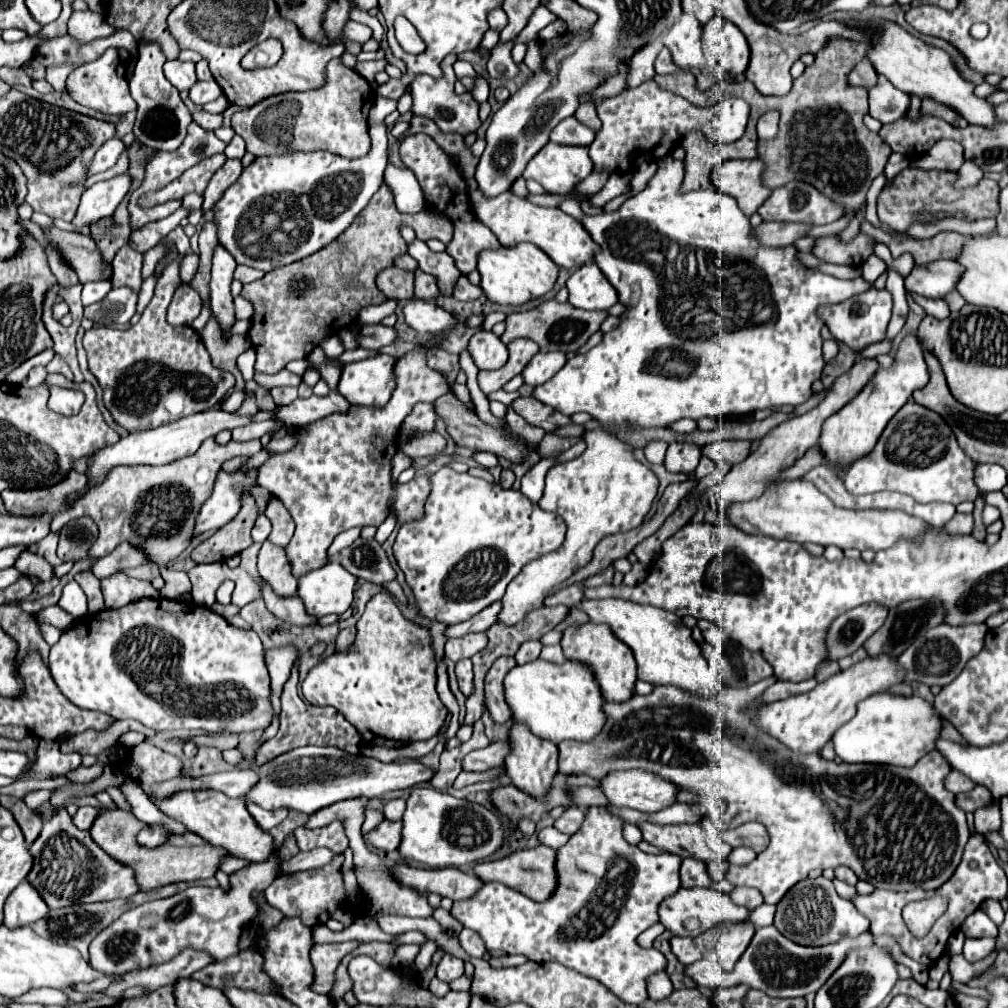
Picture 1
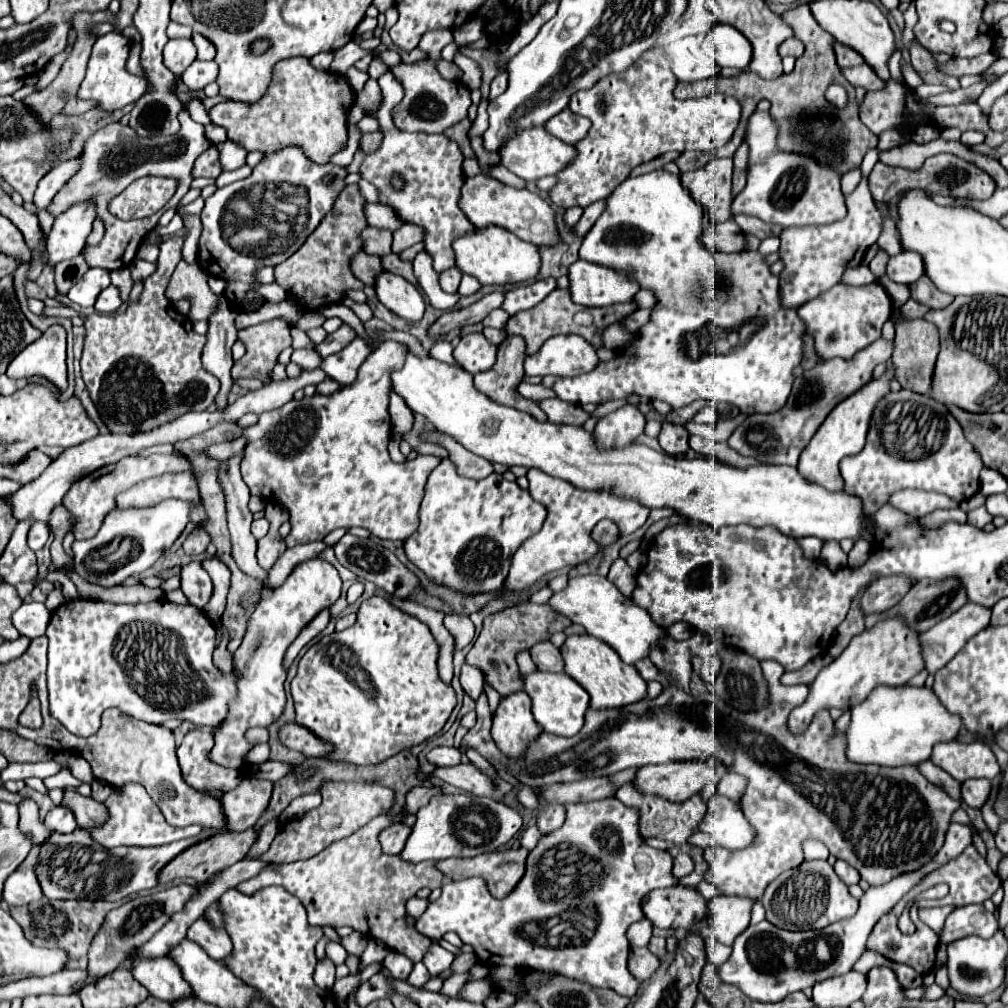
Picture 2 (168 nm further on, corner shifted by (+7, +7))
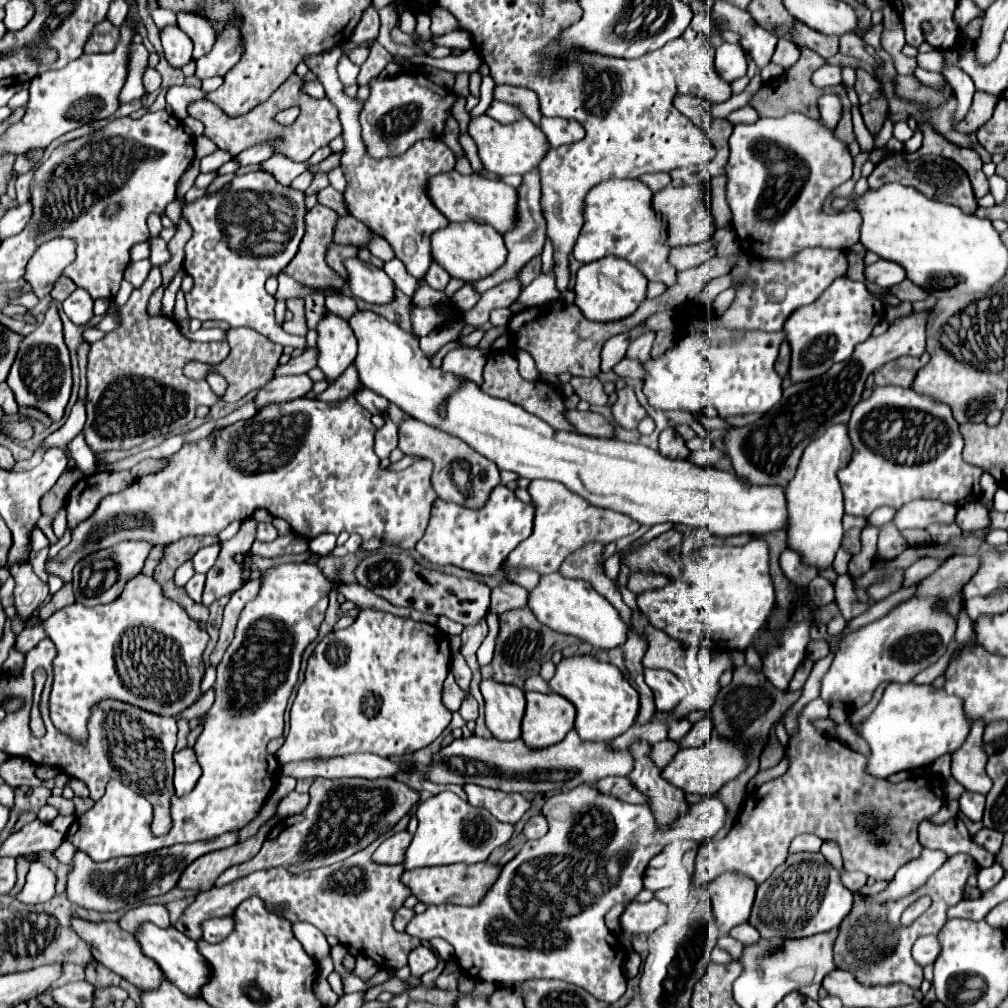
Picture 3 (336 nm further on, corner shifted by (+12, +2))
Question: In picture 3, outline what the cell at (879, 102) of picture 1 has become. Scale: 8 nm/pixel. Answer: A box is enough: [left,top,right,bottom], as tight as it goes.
[812,65,842,87]

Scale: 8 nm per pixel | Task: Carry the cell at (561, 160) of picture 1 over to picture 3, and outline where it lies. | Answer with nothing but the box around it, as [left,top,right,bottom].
[468,113,548,175]

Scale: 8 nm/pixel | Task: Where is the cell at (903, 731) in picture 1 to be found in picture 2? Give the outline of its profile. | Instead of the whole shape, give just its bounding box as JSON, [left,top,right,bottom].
[845,686,961,766]

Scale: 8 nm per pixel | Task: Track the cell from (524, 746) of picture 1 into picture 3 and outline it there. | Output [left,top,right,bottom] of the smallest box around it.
[480,679,526,741]

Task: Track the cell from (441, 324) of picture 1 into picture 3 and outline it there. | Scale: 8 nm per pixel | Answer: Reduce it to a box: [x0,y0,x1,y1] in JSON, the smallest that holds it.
[344,257,394,305]

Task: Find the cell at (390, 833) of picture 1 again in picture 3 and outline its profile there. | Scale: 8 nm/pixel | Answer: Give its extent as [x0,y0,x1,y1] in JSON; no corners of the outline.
[374,831,412,865]

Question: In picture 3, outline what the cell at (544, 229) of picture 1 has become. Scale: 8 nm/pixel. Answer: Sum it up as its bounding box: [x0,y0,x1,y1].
[426,171,516,233]

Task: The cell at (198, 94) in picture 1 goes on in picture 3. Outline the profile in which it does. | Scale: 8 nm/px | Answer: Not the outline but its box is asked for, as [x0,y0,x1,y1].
[196,19,244,79]

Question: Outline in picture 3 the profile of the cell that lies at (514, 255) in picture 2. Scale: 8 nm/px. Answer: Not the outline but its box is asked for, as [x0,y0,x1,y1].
[430,221,506,283]

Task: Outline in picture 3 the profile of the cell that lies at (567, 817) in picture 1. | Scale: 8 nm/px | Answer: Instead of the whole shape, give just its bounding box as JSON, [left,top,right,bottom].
[524,815,548,839]

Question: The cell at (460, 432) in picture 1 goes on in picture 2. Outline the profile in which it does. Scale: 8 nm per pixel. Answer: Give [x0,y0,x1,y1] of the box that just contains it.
[393,354,869,540]

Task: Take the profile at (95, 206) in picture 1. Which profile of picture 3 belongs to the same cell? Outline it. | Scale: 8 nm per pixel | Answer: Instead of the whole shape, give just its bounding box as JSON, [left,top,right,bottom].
[24,239,76,299]

